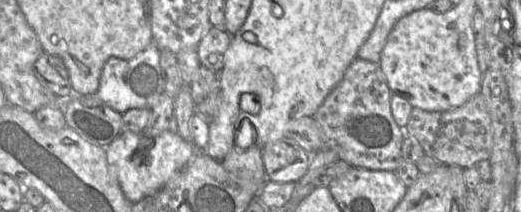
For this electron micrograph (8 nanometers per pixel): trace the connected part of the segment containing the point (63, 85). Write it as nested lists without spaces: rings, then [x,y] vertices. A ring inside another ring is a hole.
[[[43,52],[34,64],[34,72],[39,81],[56,95],[74,95],[69,70],[60,56]]]

